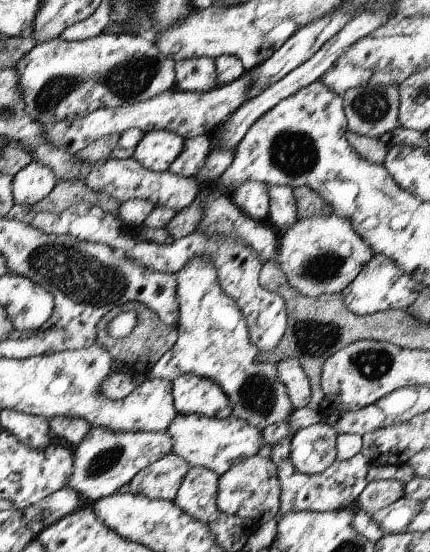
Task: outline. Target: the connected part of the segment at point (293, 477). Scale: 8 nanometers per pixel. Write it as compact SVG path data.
M282 421L276 425L268 425L266 429L262 429L262 441L265 445L272 447L270 459L274 461L278 471L278 480L280 481L280 509L279 516L288 515L288 513L300 513L302 511L308 512L322 512L338 511L354 506L360 493L368 485L368 471L373 463L368 457L364 457L361 453L354 455L352 459L344 461L342 464L335 464L327 471L317 475L307 475L299 473L290 460L290 443L292 437L297 431L292 431L289 421Z

